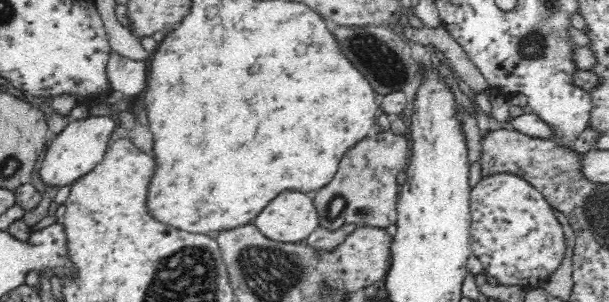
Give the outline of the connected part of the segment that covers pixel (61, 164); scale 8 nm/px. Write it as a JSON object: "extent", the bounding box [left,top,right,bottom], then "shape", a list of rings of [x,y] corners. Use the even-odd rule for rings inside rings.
{"extent":[39,116,119,186],"shape":[[[95,116],[83,120],[70,120],[64,129],[53,137],[46,148],[44,161],[39,170],[40,179],[46,185],[72,186],[78,178],[92,172],[105,158],[112,132],[119,123],[114,116]]]}

